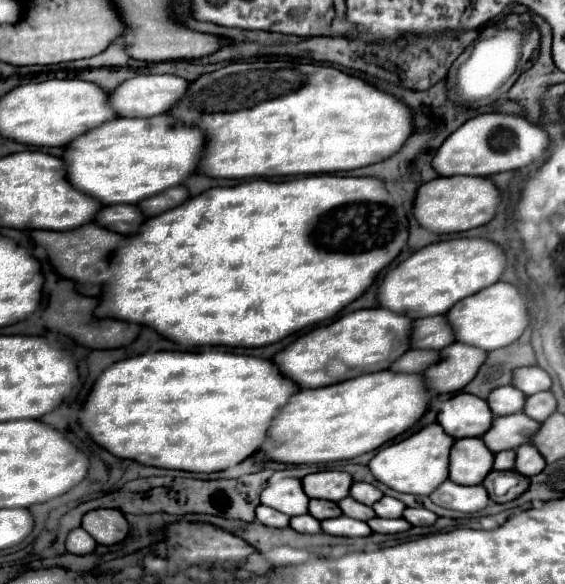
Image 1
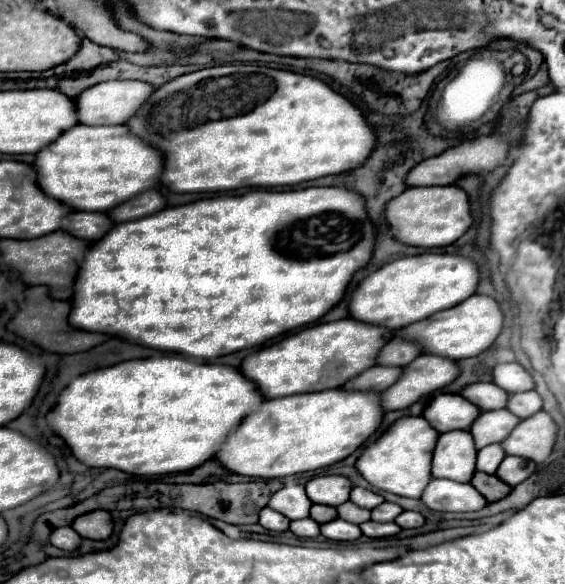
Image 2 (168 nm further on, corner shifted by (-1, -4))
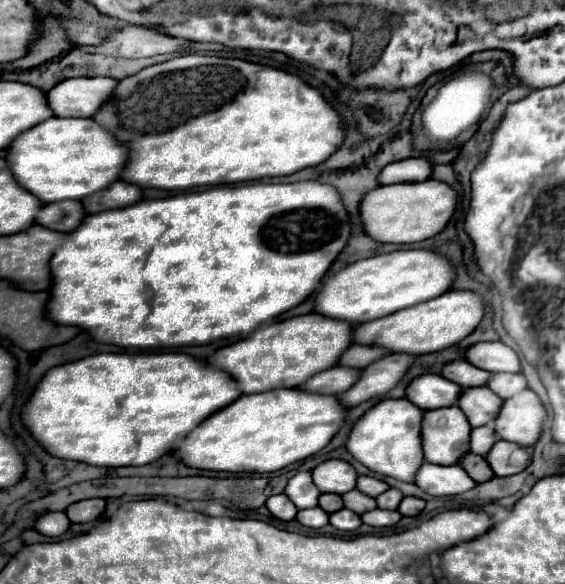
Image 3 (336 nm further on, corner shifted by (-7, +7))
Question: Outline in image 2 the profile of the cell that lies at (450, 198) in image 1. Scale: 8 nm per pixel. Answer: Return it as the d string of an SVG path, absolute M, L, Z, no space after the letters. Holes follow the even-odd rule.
M457 185L447 187L409 187L399 197L387 203L385 217L397 241L415 247L445 247L455 243L471 225L471 205L465 189Z

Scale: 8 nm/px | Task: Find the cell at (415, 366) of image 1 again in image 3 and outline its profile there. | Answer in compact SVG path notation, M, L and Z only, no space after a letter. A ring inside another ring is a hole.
M337 366L337 368L317 372L315 376L305 380L297 388L303 392L311 392L311 394L341 394L347 388L351 388L351 384L357 380L357 376L359 376L359 370Z

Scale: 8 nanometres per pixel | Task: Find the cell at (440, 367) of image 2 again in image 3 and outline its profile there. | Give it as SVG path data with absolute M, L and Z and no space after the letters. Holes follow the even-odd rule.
M389 354L371 362L367 368L359 372L357 382L349 390L339 394L341 398L339 402L349 408L349 406L357 406L363 400L389 392L401 380L405 370L411 366L413 358L415 356L409 354Z

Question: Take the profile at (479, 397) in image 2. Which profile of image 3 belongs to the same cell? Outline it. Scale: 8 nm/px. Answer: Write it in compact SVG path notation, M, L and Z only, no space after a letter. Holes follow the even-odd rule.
M451 360L441 368L441 376L459 384L461 388L473 388L473 386L485 386L489 372L469 364L467 360Z

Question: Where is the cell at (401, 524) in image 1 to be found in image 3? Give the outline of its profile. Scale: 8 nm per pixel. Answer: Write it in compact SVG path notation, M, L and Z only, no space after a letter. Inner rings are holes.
M375 508L375 510L369 510L365 514L361 514L361 520L369 526L377 526L377 528L383 528L383 526L393 526L401 520L401 514L397 510L381 510L381 508Z

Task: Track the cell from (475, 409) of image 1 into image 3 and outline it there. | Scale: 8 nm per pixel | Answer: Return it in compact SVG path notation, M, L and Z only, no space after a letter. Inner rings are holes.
M421 374L409 382L405 388L407 400L411 400L421 410L453 406L461 394L461 386L445 380L439 374Z

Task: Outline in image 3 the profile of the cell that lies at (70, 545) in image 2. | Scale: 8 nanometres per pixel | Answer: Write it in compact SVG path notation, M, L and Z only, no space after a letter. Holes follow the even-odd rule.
M45 512L41 514L37 520L35 520L35 530L43 536L49 536L49 538L55 538L55 536L61 536L67 528L69 528L69 518L65 516L65 512Z

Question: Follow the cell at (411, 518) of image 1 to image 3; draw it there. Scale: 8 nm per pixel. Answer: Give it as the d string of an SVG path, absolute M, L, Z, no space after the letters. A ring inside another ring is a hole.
M407 496L407 498L401 500L401 504L399 504L397 510L399 510L403 516L417 516L423 508L425 508L425 500L415 498L415 496Z

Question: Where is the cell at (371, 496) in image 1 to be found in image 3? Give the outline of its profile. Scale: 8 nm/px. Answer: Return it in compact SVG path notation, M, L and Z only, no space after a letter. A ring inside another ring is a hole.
M359 476L359 480L357 480L357 490L361 490L367 496L373 496L373 498L379 496L381 492L385 492L387 488L389 488L387 482L373 478L373 476Z

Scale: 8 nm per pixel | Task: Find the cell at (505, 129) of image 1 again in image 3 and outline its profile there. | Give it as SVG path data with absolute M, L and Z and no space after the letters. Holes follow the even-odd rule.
M407 158L401 162L387 164L379 176L379 184L399 184L399 182L421 182L427 180L431 174L433 164L425 158Z

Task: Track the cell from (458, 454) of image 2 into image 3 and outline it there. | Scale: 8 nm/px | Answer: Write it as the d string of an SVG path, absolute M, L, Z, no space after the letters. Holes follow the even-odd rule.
M457 406L425 410L421 420L421 446L425 460L433 464L457 464L461 452L469 452L469 422Z

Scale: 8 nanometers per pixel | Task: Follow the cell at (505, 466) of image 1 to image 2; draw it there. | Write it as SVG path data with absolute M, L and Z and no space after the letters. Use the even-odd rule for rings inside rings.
M491 445L491 447L483 447L483 451L477 453L477 471L485 471L485 473L495 473L501 465L501 461L505 459L505 451L501 445Z

